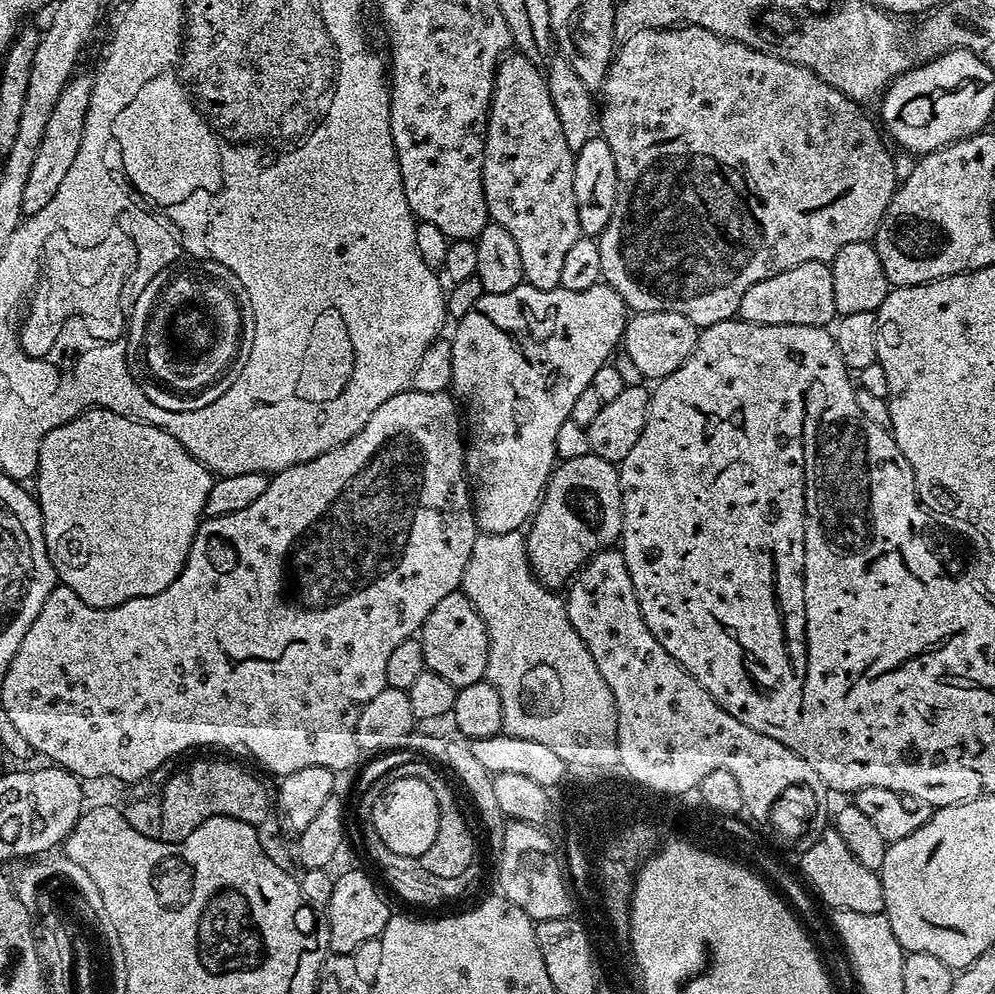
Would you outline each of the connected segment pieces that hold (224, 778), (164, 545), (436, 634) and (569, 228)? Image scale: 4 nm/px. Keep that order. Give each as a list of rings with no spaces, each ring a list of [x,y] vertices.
[[[232,758],[224,759],[228,760],[196,760],[185,772],[165,782],[164,793],[158,796],[162,806],[161,840],[181,844],[180,836],[188,836],[188,828],[198,830],[202,822],[219,816],[238,818],[238,822],[247,824],[266,822],[270,816],[270,788],[268,792],[267,786],[254,773],[240,765],[243,763]]]
[[[89,407],[81,411],[79,416],[73,420],[68,420],[62,426],[50,430],[46,438],[42,438],[42,446],[38,454],[38,466],[34,477],[35,495],[38,497],[42,522],[44,523],[44,541],[50,562],[56,571],[56,578],[59,583],[64,584],[82,602],[86,602],[95,608],[113,608],[130,598],[142,598],[150,594],[158,594],[178,578],[178,574],[184,568],[184,563],[188,561],[190,546],[194,542],[196,532],[200,529],[200,521],[204,516],[206,498],[212,489],[213,473],[209,472],[207,466],[198,462],[166,430],[162,430],[153,424],[140,424],[136,420],[128,420],[124,416],[114,414],[105,408]]]
[[[457,590],[446,594],[421,626],[418,639],[424,655],[424,667],[427,671],[438,674],[438,678],[446,678],[457,688],[474,686],[488,675],[488,631],[478,614],[478,610],[470,602],[463,591]]]
[[[519,54],[505,55],[497,67],[484,143],[482,186],[491,223],[502,226],[518,246],[526,283],[549,292],[560,287],[566,253],[582,233],[574,202],[574,149],[566,146],[566,138],[562,138],[562,125],[554,102],[550,102],[548,81],[545,73],[536,68],[539,67],[533,61]]]

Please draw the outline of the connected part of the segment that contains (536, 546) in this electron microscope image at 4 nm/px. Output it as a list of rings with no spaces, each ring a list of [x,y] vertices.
[[[591,454],[570,458],[553,471],[527,525],[528,565],[545,588],[563,589],[589,560],[619,541],[623,528],[619,467]]]

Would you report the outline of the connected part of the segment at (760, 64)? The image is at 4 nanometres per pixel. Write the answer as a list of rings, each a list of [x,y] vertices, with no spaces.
[[[671,26],[668,28],[642,28],[631,33],[628,41],[619,45],[604,79],[602,95],[604,108],[598,112],[598,128],[614,154],[614,167],[618,170],[618,198],[614,214],[598,237],[603,283],[619,294],[622,302],[633,313],[673,312],[690,318],[697,329],[703,330],[723,320],[731,320],[739,313],[742,296],[750,286],[774,274],[794,270],[806,262],[830,262],[844,246],[852,242],[871,241],[880,229],[882,218],[898,187],[896,164],[880,141],[881,129],[877,121],[867,116],[865,109],[846,94],[834,90],[818,74],[808,68],[791,64],[783,55],[771,56],[759,52],[759,47],[725,40],[705,28]]]

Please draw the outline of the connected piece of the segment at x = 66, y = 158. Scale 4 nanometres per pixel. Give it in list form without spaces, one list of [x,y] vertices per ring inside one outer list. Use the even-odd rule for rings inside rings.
[[[73,75],[62,94],[58,94],[58,103],[50,113],[50,122],[46,122],[46,131],[34,166],[30,170],[30,178],[26,178],[26,194],[22,194],[22,210],[25,217],[38,214],[38,210],[43,210],[49,204],[50,198],[54,198],[59,184],[66,179],[66,173],[74,163],[74,157],[78,155],[78,146],[82,146],[82,130],[86,123],[94,80],[91,75],[80,75]]]

